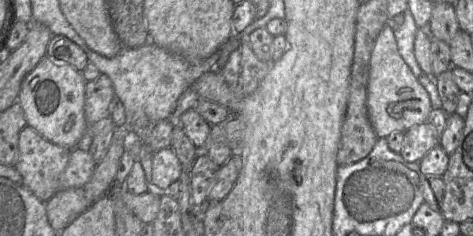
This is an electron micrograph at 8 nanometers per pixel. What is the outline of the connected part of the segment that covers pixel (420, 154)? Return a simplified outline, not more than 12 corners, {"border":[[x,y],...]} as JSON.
{"border":[[425,122],[404,132],[399,154],[420,162],[439,143],[440,134]]}

